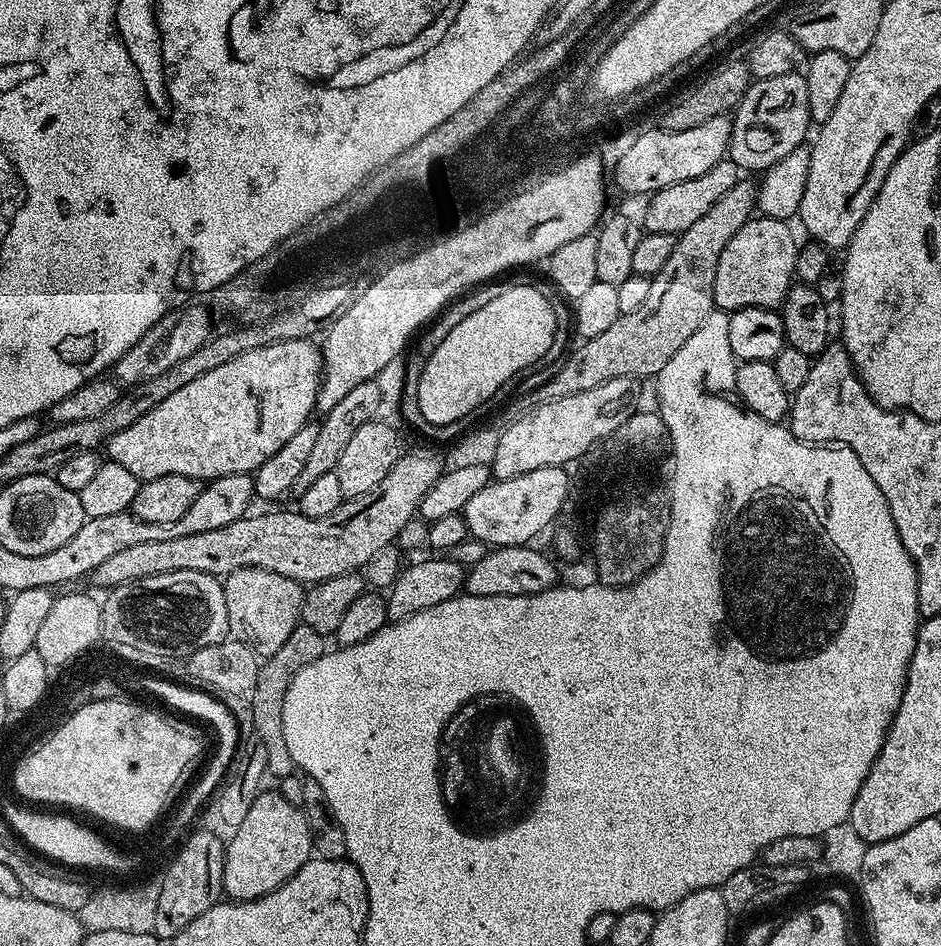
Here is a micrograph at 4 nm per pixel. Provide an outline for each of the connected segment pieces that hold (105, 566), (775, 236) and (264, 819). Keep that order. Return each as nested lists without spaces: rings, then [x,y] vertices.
[[[412,452],[409,456],[407,453],[394,462],[390,474],[386,474],[386,478],[382,478],[382,482],[378,482],[374,490],[345,499],[338,510],[334,510],[334,514],[326,514],[326,518],[306,518],[299,510],[264,512],[261,516],[245,514],[230,522],[230,526],[218,526],[218,530],[205,530],[202,534],[182,534],[178,538],[162,538],[158,542],[137,542],[135,546],[129,546],[119,554],[106,558],[106,562],[102,562],[102,566],[98,566],[90,574],[90,580],[103,590],[111,590],[123,584],[138,582],[142,578],[154,578],[154,574],[174,574],[178,570],[198,570],[202,574],[223,578],[234,570],[261,568],[297,580],[301,586],[311,586],[320,584],[323,580],[338,578],[347,572],[360,572],[363,564],[370,563],[388,543],[392,544],[406,522],[413,520],[419,513],[426,490],[430,490],[430,486],[438,482],[441,471],[442,465],[434,453]]]
[[[756,214],[744,223],[734,238],[730,238],[730,242],[726,242],[726,250],[722,250],[722,258],[718,258],[718,274],[714,274],[714,305],[719,311],[731,314],[750,306],[779,309],[783,305],[796,274],[798,243],[792,226],[787,220]]]
[[[261,791],[254,798],[246,818],[242,818],[242,826],[227,841],[224,850],[224,890],[223,895],[229,901],[239,902],[242,900],[257,900],[282,886],[307,860],[313,859],[312,831],[308,829],[308,817],[297,805],[286,802],[286,798],[279,791]]]

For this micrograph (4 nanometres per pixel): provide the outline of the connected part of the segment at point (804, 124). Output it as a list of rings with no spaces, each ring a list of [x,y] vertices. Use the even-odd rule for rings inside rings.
[[[795,70],[765,80],[753,79],[736,105],[731,121],[732,137],[728,143],[727,159],[734,161],[745,173],[767,172],[770,166],[786,158],[790,150],[801,147],[809,139],[808,128],[813,127],[813,122],[806,78]]]

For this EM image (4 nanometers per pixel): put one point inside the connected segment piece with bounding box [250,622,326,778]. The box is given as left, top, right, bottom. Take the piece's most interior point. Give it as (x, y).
(305, 645)

